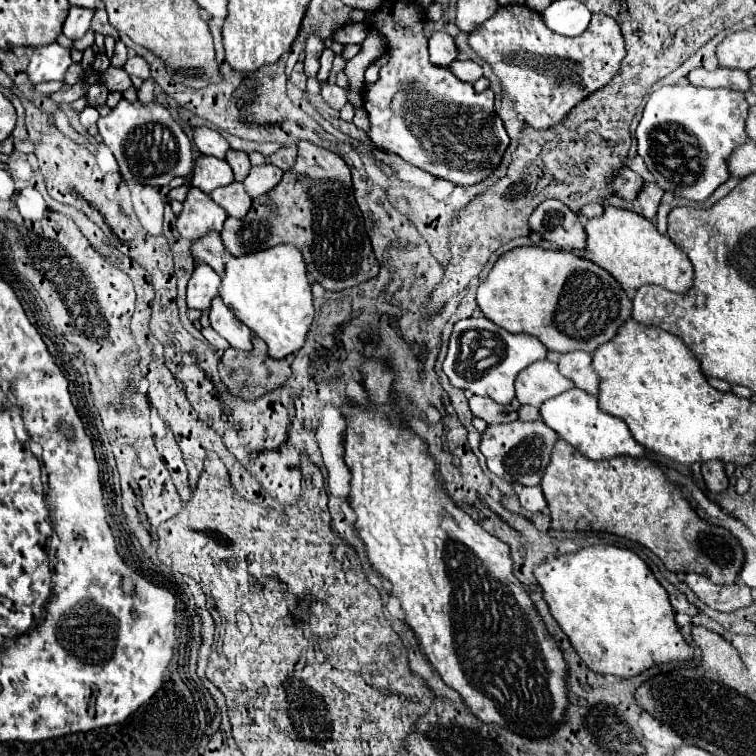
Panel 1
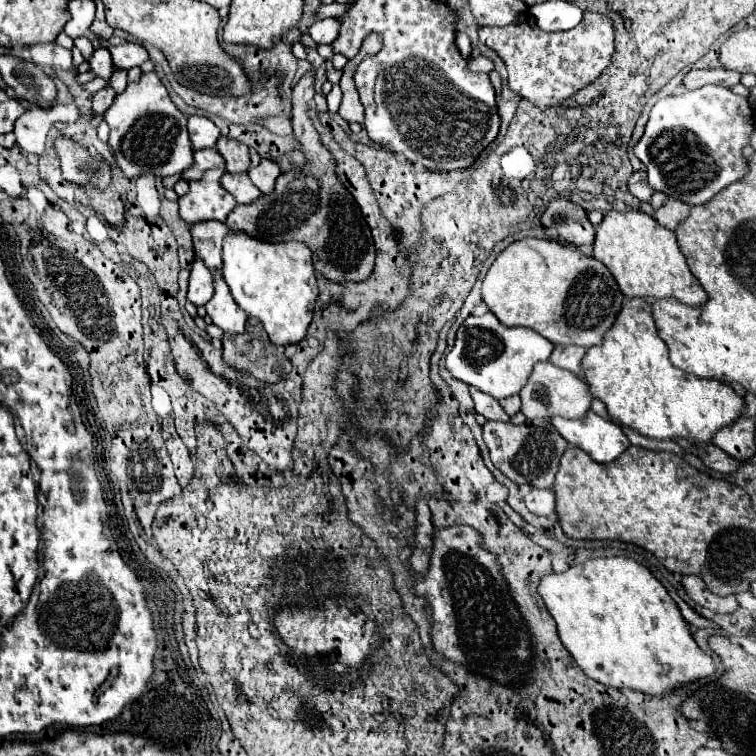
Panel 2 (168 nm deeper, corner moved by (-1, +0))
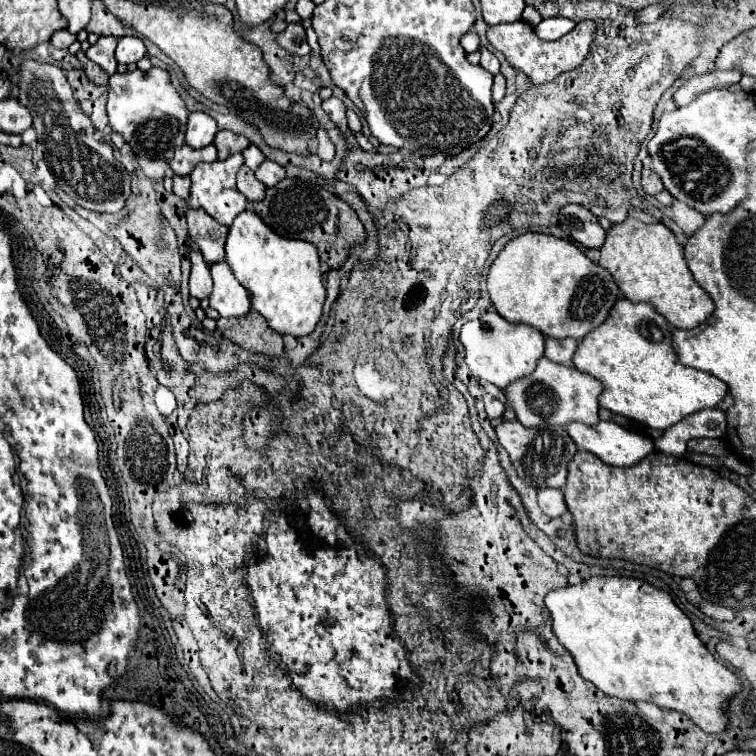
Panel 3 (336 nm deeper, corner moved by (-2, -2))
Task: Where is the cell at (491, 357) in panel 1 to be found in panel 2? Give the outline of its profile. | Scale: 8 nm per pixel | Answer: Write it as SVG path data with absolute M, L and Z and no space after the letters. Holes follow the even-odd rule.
M489 311L481 317L467 317L457 329L455 345L447 355L447 369L455 379L477 387L495 399L505 399L523 389L535 363L547 361L551 351L553 343L543 339L543 335L537 331L523 327L505 327Z

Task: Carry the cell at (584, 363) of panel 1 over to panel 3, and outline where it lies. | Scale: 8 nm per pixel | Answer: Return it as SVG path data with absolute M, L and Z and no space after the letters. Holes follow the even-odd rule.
M552 337L546 339L546 357L554 363L562 363L562 365L572 365L572 357L578 349L578 341L572 339L564 339L564 341L556 341Z

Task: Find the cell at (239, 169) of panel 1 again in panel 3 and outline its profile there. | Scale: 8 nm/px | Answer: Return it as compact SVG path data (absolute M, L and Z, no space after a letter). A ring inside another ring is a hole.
M218 131L214 145L218 149L218 159L224 161L226 157L230 157L234 153L242 153L250 145L250 141L242 135L232 133L232 131Z

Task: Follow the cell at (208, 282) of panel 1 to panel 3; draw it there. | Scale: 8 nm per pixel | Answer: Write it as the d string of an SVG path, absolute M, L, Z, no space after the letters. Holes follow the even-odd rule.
M200 251L190 253L192 261L192 273L190 273L190 297L206 299L212 291L212 277L208 263L200 257Z

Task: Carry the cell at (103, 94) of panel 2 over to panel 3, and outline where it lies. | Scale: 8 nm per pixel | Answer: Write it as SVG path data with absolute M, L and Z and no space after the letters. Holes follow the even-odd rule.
M78 51L76 57L78 57L78 61L80 61L84 73L88 75L88 79L90 79L94 85L98 85L98 87L106 87L108 75L102 71L102 67L96 65L94 61L90 61L90 59L84 55L84 51Z

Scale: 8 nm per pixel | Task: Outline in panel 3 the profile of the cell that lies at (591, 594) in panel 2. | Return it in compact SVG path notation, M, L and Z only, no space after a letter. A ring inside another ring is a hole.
M606 575L554 589L544 597L544 603L552 617L554 635L572 653L580 675L600 691L626 701L650 701L662 709L680 711L706 733L724 731L728 699L738 693L742 685L738 677L704 647L690 619L676 607L666 591L632 577Z

